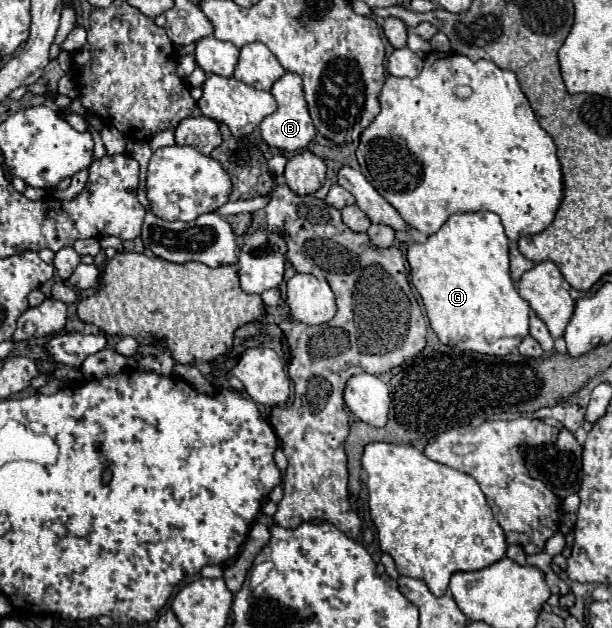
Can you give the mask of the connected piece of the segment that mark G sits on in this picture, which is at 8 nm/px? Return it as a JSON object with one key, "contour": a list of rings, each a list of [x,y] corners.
{"contour":[[[458,212],[452,214],[444,226],[430,234],[426,242],[414,242],[406,252],[410,264],[412,284],[422,296],[426,316],[432,330],[442,344],[456,346],[460,350],[474,350],[488,356],[506,356],[518,348],[524,336],[528,336],[530,306],[520,298],[508,272],[508,238],[504,226],[494,212]]]}

